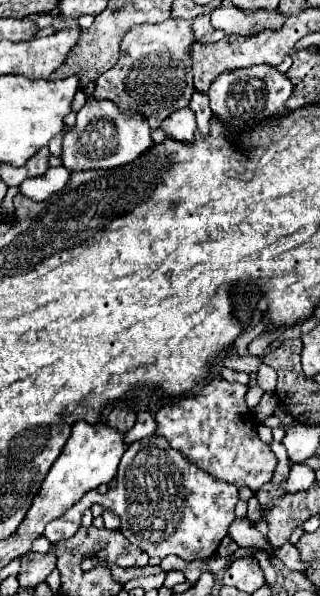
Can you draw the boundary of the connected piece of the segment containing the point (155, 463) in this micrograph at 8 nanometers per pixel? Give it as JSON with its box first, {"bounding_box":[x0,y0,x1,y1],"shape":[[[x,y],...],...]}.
{"bounding_box":[44,434,238,560],"shape":[[[152,434],[128,446],[118,466],[118,482],[108,494],[100,496],[96,490],[84,494],[80,502],[46,526],[44,536],[56,544],[76,534],[82,514],[94,502],[116,512],[120,516],[122,534],[148,556],[176,554],[184,560],[206,560],[214,556],[218,544],[228,534],[228,526],[234,522],[238,488],[230,482],[212,478],[174,450],[164,436]]]}

